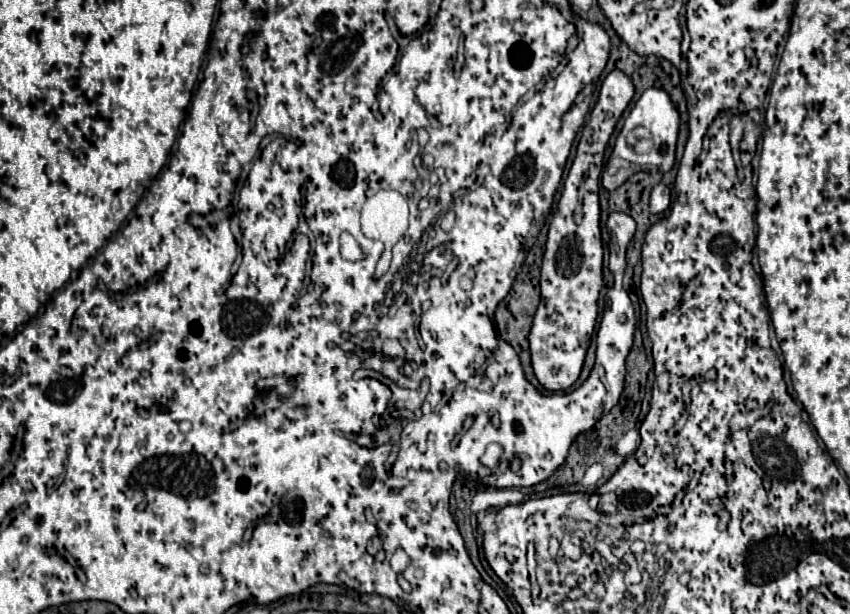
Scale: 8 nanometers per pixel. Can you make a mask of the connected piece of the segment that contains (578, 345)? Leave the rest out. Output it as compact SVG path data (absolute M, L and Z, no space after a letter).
M613 70L601 84L599 100L587 128L581 132L577 156L567 174L557 212L549 224L547 250L541 266L541 304L533 316L528 336L529 350L537 380L551 392L567 390L581 372L589 340L598 318L598 298L603 286L603 246L599 228L599 180L603 150L617 120L633 98L631 78Z

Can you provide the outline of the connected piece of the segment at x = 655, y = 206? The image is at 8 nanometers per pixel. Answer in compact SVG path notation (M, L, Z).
M657 184L653 186L650 194L650 211L652 214L660 214L669 208L671 196L669 196L669 188L665 184Z

